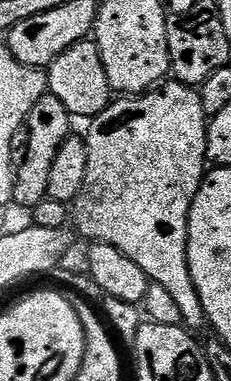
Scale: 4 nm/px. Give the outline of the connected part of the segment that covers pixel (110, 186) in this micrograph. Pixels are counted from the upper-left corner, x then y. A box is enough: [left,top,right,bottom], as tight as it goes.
[74,81,210,333]

